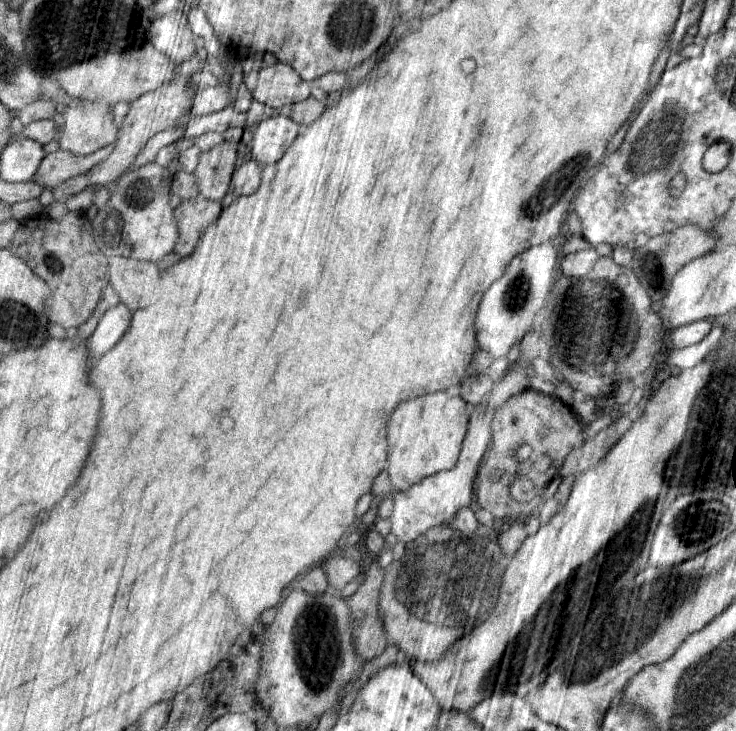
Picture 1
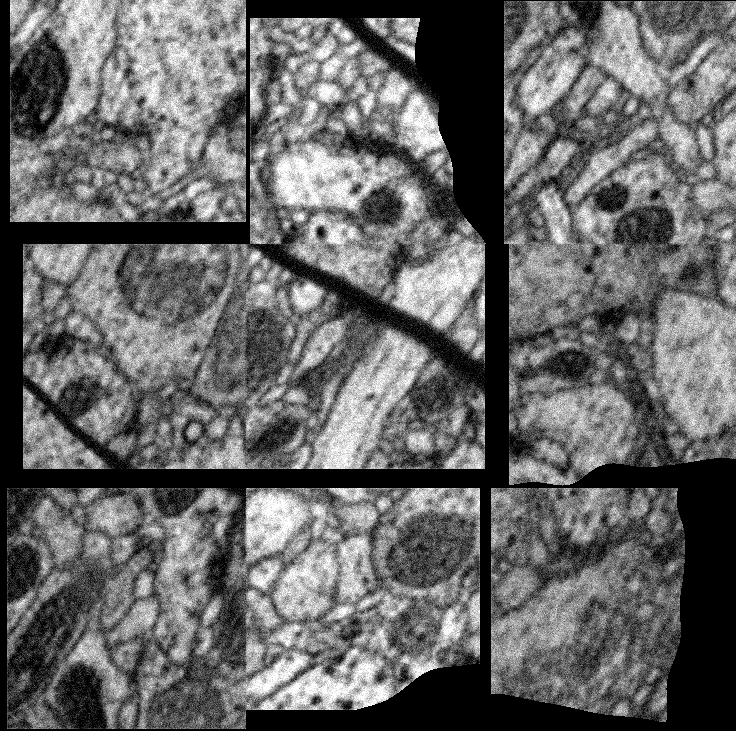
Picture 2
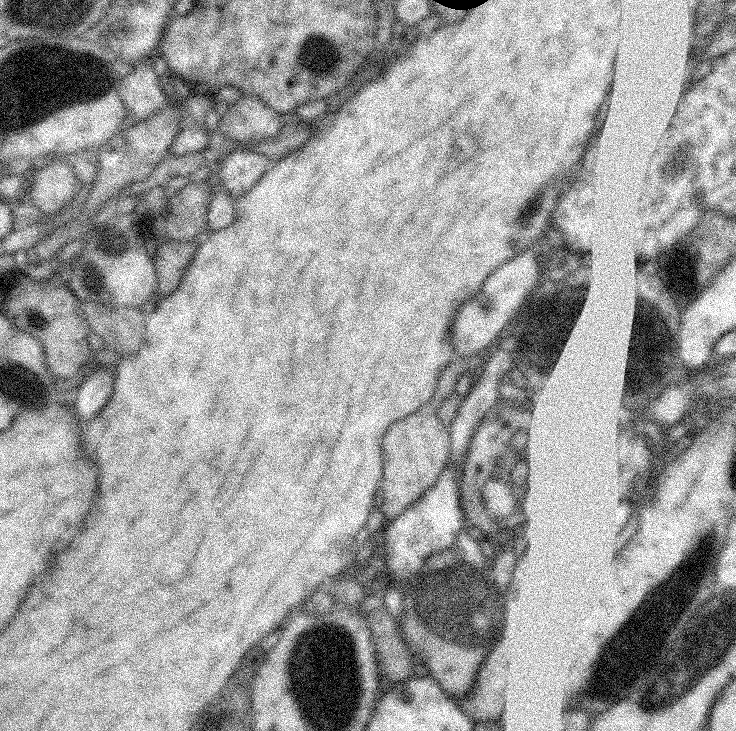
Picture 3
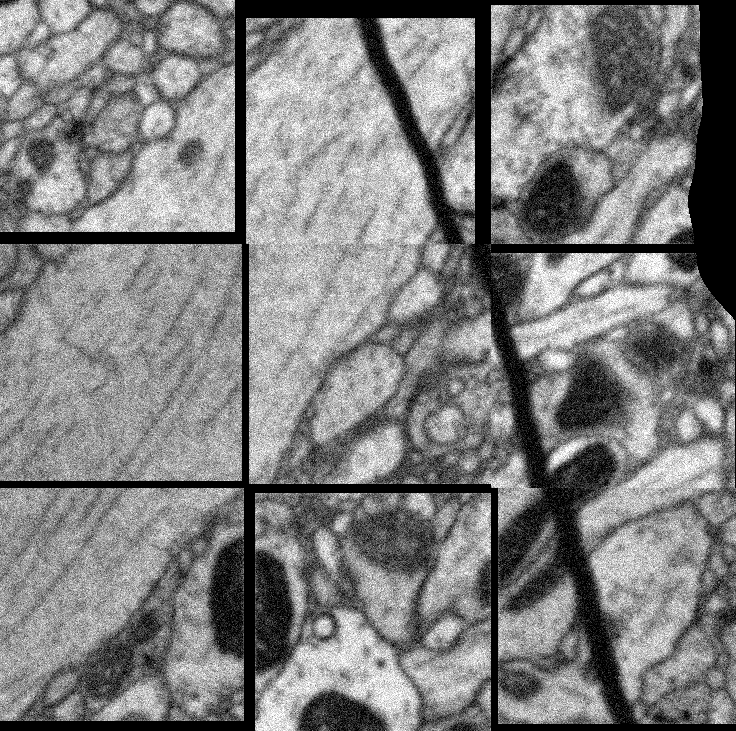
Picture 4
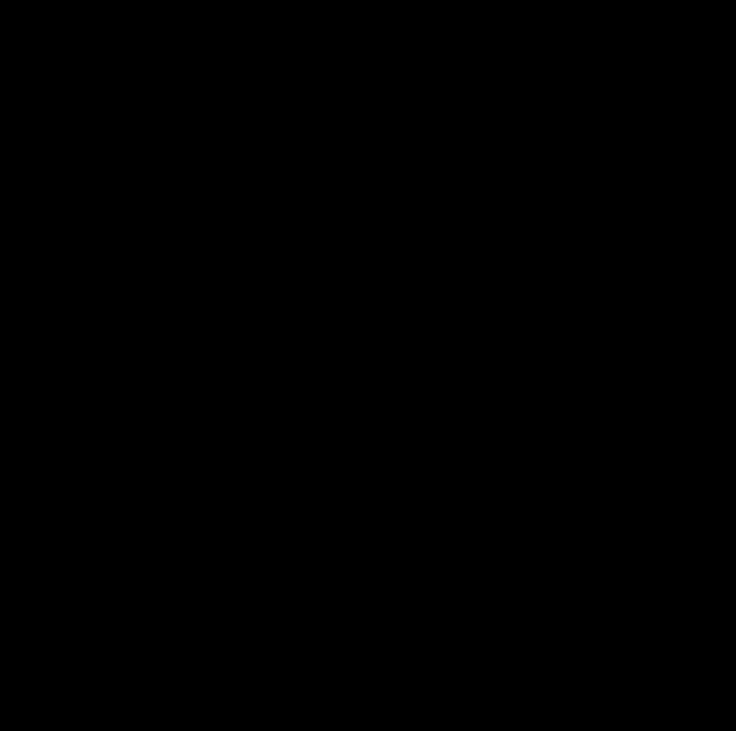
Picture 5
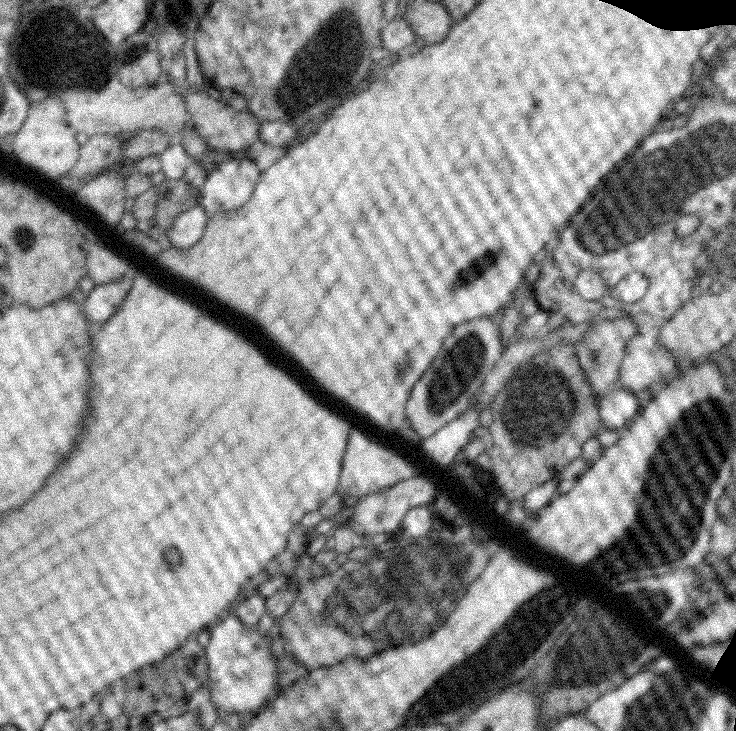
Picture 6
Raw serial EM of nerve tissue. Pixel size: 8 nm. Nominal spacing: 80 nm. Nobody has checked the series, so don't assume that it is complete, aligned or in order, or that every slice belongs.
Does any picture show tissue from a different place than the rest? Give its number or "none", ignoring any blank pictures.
2

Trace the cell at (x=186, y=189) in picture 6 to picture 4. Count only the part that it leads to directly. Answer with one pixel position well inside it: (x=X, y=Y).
(x=113, y=130)

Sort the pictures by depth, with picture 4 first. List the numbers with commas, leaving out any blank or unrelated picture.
4, 3, 1, 6

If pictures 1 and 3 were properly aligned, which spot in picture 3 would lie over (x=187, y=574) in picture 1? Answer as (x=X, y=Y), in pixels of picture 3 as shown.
(x=192, y=614)

